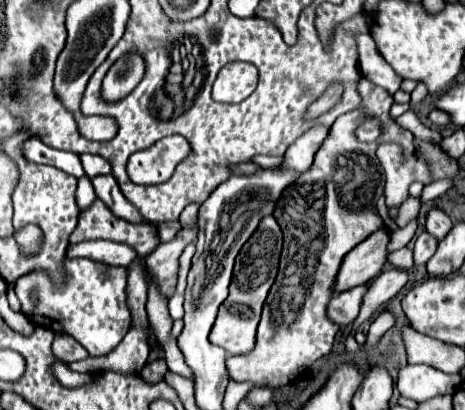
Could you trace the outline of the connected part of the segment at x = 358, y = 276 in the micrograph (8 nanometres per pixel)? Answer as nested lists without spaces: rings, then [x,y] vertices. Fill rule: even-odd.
[[[377,230],[357,248],[353,248],[339,266],[337,280],[333,284],[333,294],[341,294],[349,288],[373,280],[387,262],[387,242],[389,242],[389,232]]]

